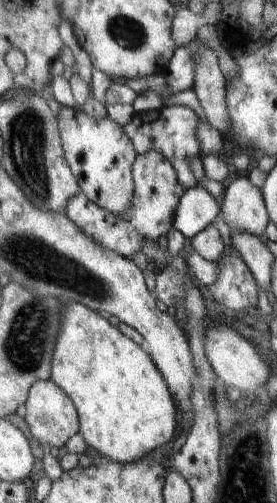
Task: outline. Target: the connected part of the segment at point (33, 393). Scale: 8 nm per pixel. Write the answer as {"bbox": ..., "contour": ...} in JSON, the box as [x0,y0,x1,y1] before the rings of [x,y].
{"bbox":[25,379,79,449],"contour":[[[50,379],[37,380],[29,388],[25,404],[25,422],[35,439],[44,445],[58,449],[67,443],[71,435],[79,431],[78,417],[71,400]]]}

